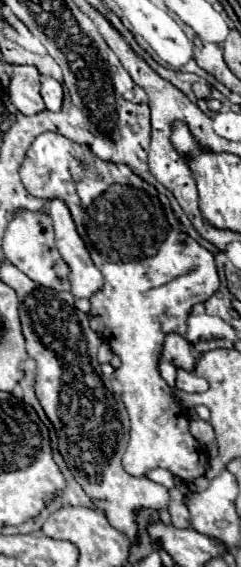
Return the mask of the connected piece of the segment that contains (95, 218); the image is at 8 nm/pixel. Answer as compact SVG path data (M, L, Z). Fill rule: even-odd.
M41 133L31 143L19 175L31 195L41 199L59 197L69 205L77 231L83 237L93 263L105 277L103 287L91 297L89 321L91 329L101 333L113 353L121 359L121 367L111 375L111 385L125 403L131 419L131 439L123 455L123 469L129 475L143 477L151 469L163 467L185 483L195 481L197 477L205 475L209 453L189 433L187 409L175 399L173 389L159 375L157 361L161 359L165 335L173 331L185 335L185 323L191 307L207 301L217 291L219 275L213 255L181 229L181 223L173 215L167 197L159 195L153 185L135 175L127 165L103 161L89 147L83 147L59 133Z

